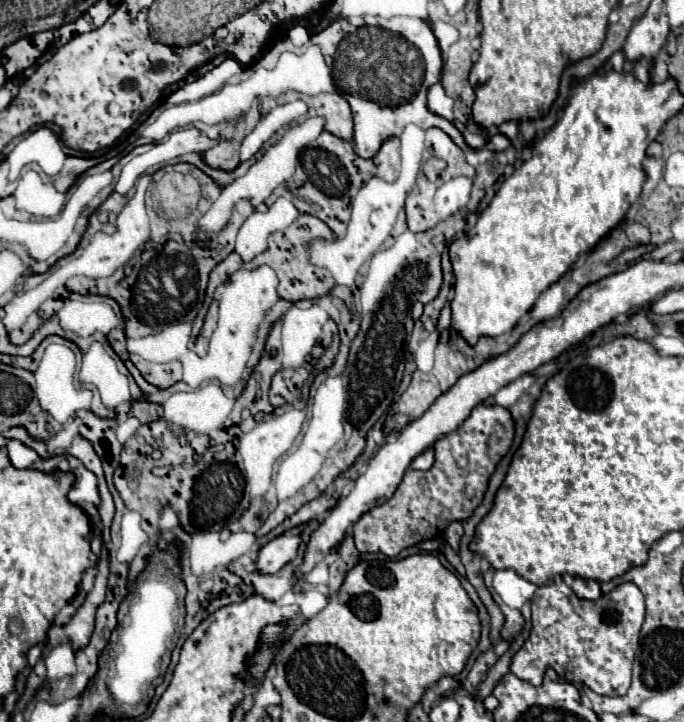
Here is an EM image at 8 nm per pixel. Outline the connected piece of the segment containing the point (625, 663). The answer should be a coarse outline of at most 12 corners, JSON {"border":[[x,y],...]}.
{"border":[[538,587],[510,671],[618,697],[630,687],[644,595],[596,601]]}

